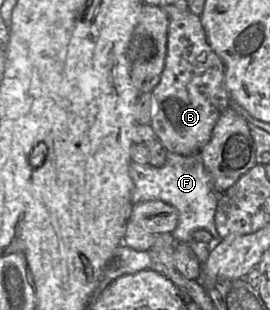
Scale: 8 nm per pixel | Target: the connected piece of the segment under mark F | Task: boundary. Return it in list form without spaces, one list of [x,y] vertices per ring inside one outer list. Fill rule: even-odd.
[[[167,151],[166,162],[162,167],[154,167],[149,163],[139,165],[131,161],[129,174],[134,184],[132,204],[160,200],[174,206],[179,212],[179,219],[176,228],[172,232],[173,237],[178,242],[187,243],[202,266],[222,238],[215,226],[219,194],[213,187],[211,177],[204,167],[200,153],[182,156]],[[199,228],[208,230],[212,234],[213,239],[210,242],[193,240],[191,233]]]

